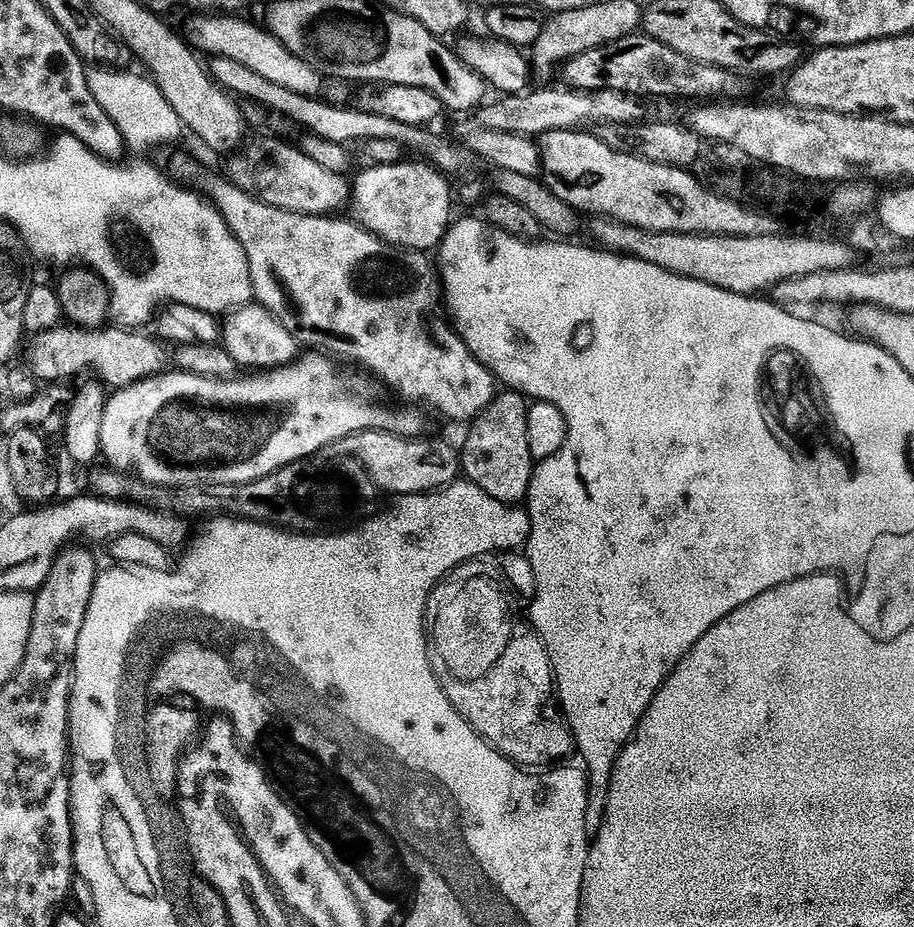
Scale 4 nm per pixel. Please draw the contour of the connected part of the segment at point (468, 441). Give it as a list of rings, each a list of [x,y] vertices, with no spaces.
[[[504,390],[485,412],[471,421],[462,447],[462,472],[490,498],[503,504],[519,505],[528,495],[528,482],[534,471],[530,444],[526,442],[529,401],[519,392]]]

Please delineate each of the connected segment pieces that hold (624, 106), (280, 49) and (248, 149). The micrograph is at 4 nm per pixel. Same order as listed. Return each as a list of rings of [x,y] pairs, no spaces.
[[[559,86],[560,88],[540,88],[537,92],[532,90],[525,90],[517,95],[503,95],[502,100],[496,101],[494,104],[491,102],[485,103],[483,107],[479,109],[478,115],[480,115],[479,123],[485,128],[490,130],[498,130],[499,132],[505,132],[506,134],[514,134],[515,136],[524,136],[527,138],[539,138],[547,134],[547,132],[563,132],[565,130],[574,130],[579,126],[595,126],[598,124],[609,124],[610,122],[629,122],[633,119],[632,116],[632,104],[634,104],[633,97],[624,95],[623,92],[615,92],[614,90],[602,89],[600,92],[577,92],[575,90],[569,90],[567,87]]]
[[[196,14],[192,18],[182,36],[197,53],[205,57],[208,55],[208,58],[233,59],[266,78],[267,82],[285,87],[294,94],[307,96],[316,92],[317,73],[295,56],[272,32],[258,28],[248,20],[239,20],[242,18],[236,14]]]
[[[260,140],[257,144],[247,144],[235,153],[237,156],[229,162],[226,172],[236,187],[255,196],[263,204],[280,208],[284,212],[297,212],[303,218],[327,217],[335,213],[332,212],[335,208],[349,201],[349,181],[347,184],[341,173],[322,170],[322,166],[306,158],[299,147],[292,145],[291,148],[280,140]]]

